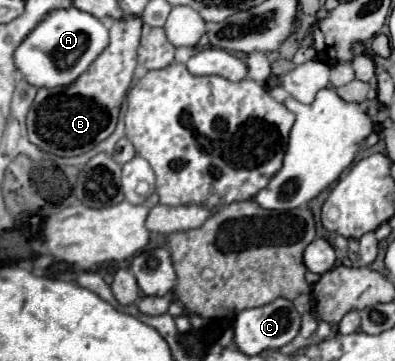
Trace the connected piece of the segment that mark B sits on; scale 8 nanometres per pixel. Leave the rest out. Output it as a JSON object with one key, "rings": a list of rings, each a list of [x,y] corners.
{"rings":[[[127,16],[127,20],[115,20],[109,32],[109,46],[75,82],[69,86],[39,88],[27,114],[27,134],[31,144],[45,154],[71,158],[89,152],[113,134],[123,98],[131,86],[133,70],[137,66],[141,26],[141,18],[135,16]]]}

